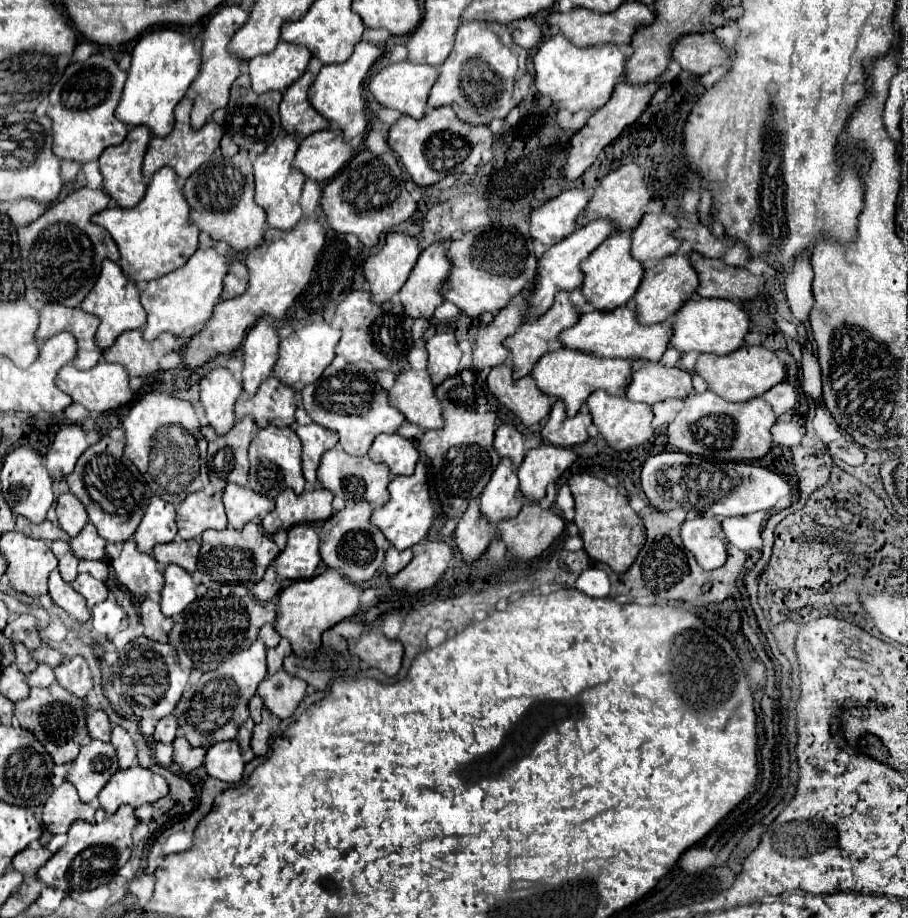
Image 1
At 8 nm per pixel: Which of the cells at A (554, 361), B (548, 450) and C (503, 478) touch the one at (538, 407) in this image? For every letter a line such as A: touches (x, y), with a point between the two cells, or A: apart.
A: touches (540, 387)
B: apart
C: apart

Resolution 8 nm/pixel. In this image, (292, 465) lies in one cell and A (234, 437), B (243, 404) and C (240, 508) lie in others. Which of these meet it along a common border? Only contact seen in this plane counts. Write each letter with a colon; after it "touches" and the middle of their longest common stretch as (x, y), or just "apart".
A: touches (248, 457)
B: touches (277, 426)
C: touches (260, 493)

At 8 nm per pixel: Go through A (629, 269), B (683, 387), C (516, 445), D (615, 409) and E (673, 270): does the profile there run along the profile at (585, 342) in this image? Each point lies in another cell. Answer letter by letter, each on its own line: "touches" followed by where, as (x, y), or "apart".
A: touches (611, 309)
B: touches (645, 359)
C: apart
D: apart
E: touches (645, 323)

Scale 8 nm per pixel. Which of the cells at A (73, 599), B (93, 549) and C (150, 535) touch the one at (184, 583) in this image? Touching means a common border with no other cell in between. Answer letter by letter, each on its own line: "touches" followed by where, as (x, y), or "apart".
A: apart
B: apart
C: apart

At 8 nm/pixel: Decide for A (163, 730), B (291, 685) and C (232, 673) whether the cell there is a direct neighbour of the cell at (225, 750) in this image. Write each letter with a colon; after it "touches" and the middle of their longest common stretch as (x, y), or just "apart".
A: apart
B: apart
C: touches (221, 741)

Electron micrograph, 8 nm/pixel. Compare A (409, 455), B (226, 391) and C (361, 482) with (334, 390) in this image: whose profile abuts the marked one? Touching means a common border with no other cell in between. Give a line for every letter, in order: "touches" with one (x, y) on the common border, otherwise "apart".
A: touches (376, 437)
B: apart
C: touches (350, 453)

